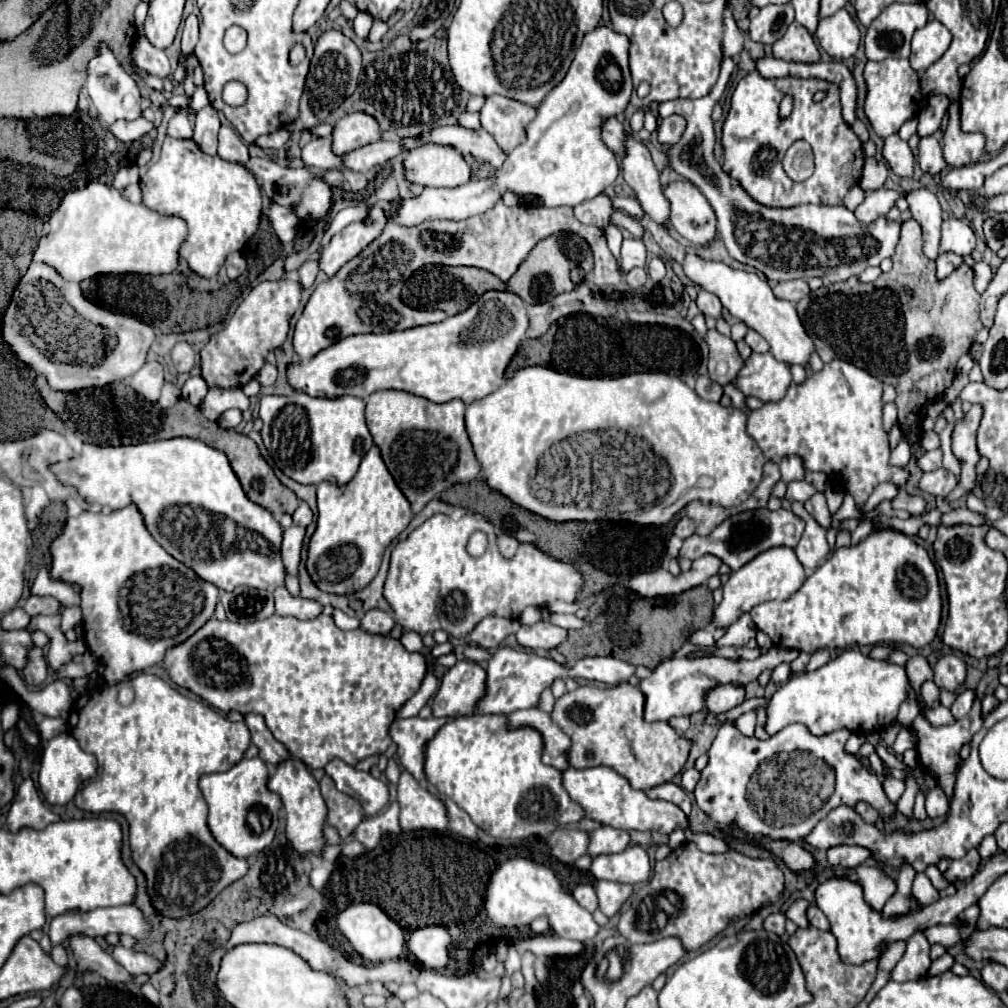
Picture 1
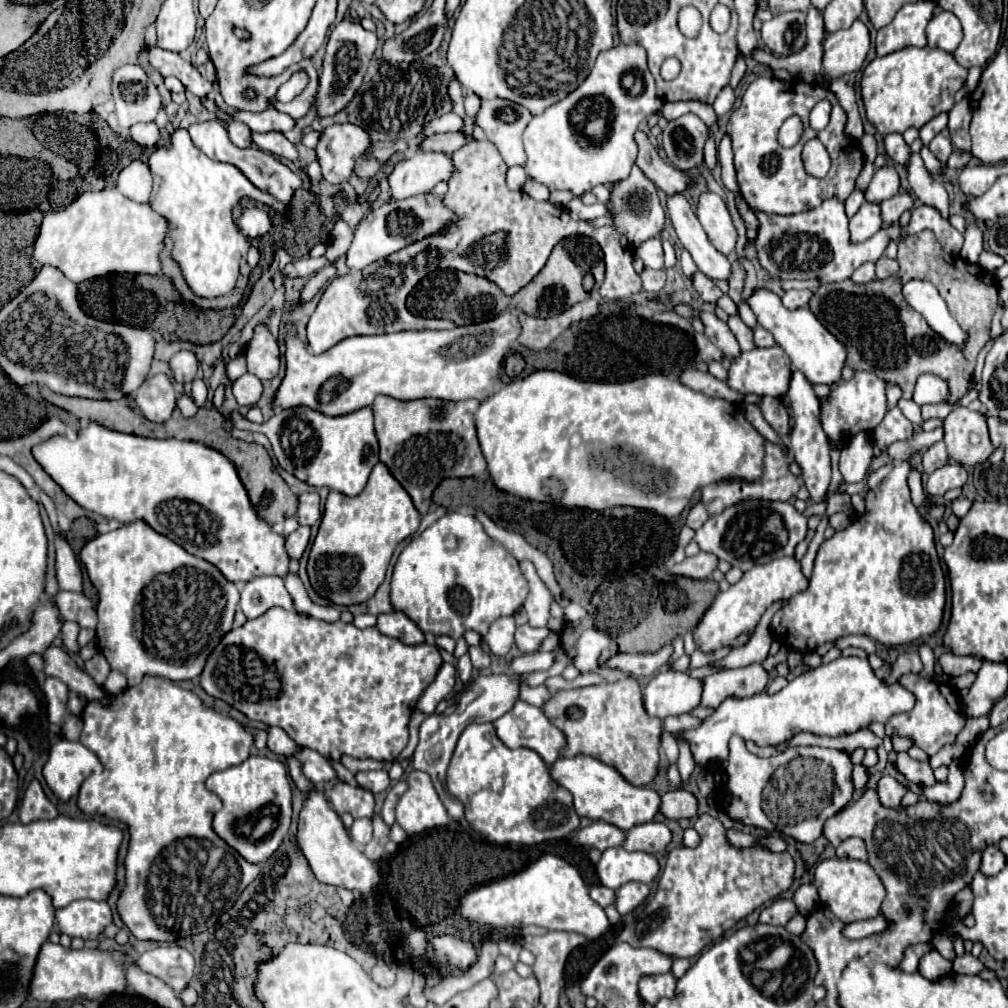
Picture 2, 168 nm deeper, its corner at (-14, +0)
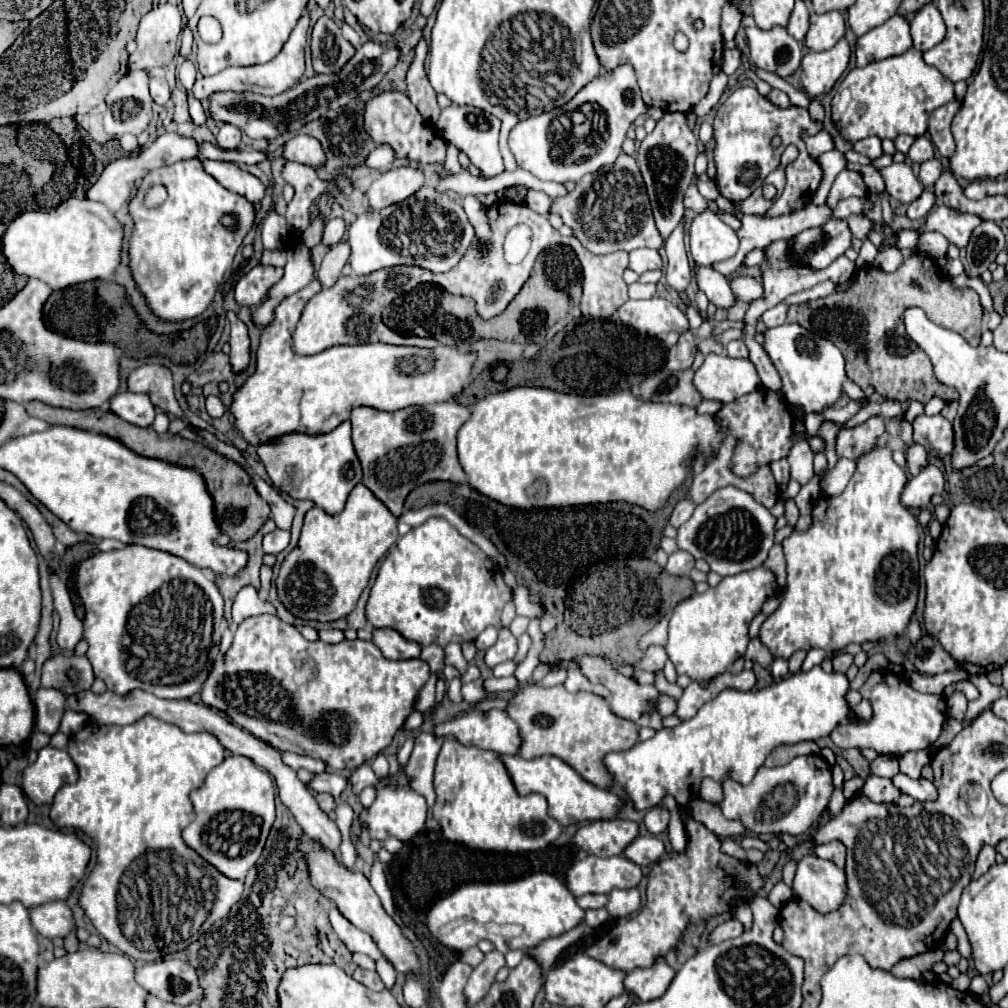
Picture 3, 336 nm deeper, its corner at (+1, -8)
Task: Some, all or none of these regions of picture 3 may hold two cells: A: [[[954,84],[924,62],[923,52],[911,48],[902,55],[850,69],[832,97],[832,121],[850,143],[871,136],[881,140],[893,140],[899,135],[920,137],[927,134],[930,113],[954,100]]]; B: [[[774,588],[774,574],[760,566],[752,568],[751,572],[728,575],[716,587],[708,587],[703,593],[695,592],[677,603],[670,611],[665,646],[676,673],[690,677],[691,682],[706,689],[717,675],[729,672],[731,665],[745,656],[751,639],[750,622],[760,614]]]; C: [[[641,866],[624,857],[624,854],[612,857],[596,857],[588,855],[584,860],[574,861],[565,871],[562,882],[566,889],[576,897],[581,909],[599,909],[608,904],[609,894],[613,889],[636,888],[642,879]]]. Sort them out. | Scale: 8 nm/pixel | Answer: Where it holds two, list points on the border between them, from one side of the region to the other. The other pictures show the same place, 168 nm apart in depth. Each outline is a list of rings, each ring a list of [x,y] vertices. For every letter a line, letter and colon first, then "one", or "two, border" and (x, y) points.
A: one
B: one
C: two, border (606, 894), (588, 892), (577, 898)

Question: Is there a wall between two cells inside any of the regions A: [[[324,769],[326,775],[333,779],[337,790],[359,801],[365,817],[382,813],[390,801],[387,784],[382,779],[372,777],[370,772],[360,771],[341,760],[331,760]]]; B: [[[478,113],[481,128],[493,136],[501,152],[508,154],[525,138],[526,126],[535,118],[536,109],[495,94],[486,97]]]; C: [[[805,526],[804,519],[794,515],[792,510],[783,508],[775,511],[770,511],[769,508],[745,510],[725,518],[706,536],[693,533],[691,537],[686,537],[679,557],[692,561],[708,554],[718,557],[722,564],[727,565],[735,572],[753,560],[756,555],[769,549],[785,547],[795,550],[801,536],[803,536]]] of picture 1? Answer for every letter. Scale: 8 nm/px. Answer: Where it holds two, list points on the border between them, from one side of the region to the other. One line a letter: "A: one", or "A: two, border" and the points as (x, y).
A: one
B: one
C: one

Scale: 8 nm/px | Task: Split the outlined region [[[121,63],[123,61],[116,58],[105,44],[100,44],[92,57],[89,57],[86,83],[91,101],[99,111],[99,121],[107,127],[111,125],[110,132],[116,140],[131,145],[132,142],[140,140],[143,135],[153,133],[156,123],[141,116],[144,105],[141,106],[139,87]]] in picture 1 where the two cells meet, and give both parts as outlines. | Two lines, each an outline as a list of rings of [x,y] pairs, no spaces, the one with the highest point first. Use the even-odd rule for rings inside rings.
[[[100,44],[92,57],[89,57],[88,77],[86,79],[87,91],[91,95],[93,105],[99,111],[99,121],[107,127],[113,125],[115,121],[137,119],[142,115],[144,108],[144,105],[141,106],[141,93],[139,93],[135,79],[125,71],[125,67],[121,63],[123,61],[116,58],[105,44]]]
[[[143,116],[133,119],[133,121],[115,121],[110,126],[110,132],[116,140],[131,145],[132,142],[140,140],[143,135],[151,134],[155,131],[155,121],[149,121]]]

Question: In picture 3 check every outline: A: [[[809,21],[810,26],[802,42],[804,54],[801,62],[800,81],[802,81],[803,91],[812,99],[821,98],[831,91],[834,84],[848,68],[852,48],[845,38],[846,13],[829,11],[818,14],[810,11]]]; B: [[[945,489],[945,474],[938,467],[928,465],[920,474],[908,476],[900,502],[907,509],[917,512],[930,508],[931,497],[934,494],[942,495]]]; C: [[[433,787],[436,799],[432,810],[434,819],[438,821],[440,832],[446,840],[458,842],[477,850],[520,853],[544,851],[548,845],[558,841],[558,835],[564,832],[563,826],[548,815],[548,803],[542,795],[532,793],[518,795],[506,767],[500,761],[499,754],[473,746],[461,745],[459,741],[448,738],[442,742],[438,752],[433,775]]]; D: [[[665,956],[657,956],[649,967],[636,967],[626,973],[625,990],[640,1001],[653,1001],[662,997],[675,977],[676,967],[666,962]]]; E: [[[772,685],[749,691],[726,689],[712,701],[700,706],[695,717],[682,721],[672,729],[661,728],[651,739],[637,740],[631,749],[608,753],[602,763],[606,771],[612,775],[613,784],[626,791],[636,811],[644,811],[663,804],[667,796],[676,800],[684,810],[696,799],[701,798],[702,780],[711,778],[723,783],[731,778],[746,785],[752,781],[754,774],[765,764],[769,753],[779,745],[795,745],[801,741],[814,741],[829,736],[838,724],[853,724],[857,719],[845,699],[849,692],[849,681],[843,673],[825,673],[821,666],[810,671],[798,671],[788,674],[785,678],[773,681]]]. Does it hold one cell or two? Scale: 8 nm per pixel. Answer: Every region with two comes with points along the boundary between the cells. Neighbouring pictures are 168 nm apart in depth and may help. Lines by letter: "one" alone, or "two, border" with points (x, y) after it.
A: two, border (844, 38), (840, 38), (827, 50), (804, 51)
B: one
C: one
D: one
E: one

